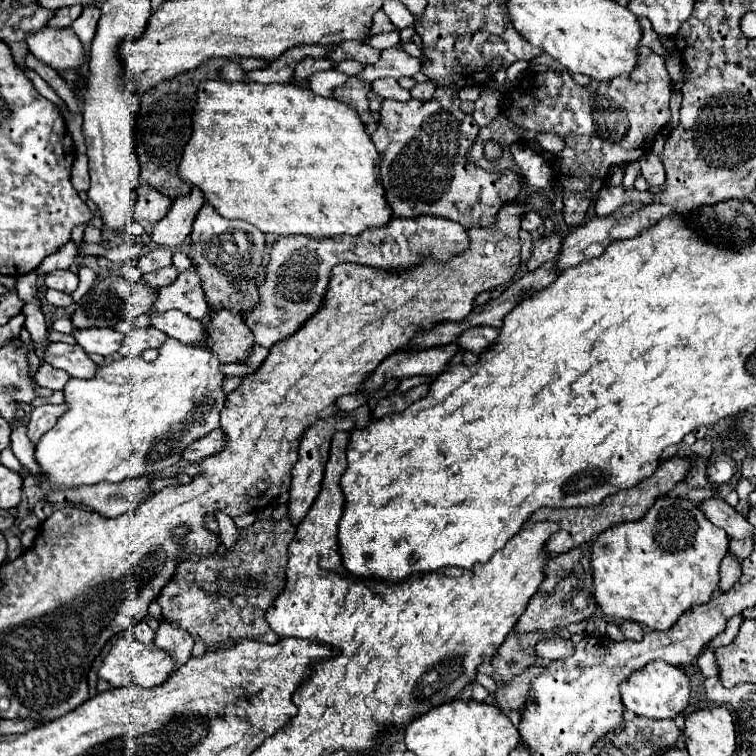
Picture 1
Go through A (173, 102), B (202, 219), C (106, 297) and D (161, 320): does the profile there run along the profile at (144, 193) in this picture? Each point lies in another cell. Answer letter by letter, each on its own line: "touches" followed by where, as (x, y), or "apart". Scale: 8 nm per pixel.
A: touches (158, 190)
B: apart
C: apart
D: apart

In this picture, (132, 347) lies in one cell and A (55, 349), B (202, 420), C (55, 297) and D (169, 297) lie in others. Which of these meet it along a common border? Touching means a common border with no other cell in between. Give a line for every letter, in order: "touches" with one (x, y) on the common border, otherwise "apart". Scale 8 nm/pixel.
A: apart
B: touches (131, 355)
C: apart
D: apart

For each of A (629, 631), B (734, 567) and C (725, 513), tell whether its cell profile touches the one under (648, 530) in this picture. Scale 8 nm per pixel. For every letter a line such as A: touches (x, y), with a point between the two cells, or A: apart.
A: touches (634, 622)
B: touches (719, 569)
C: touches (712, 522)

